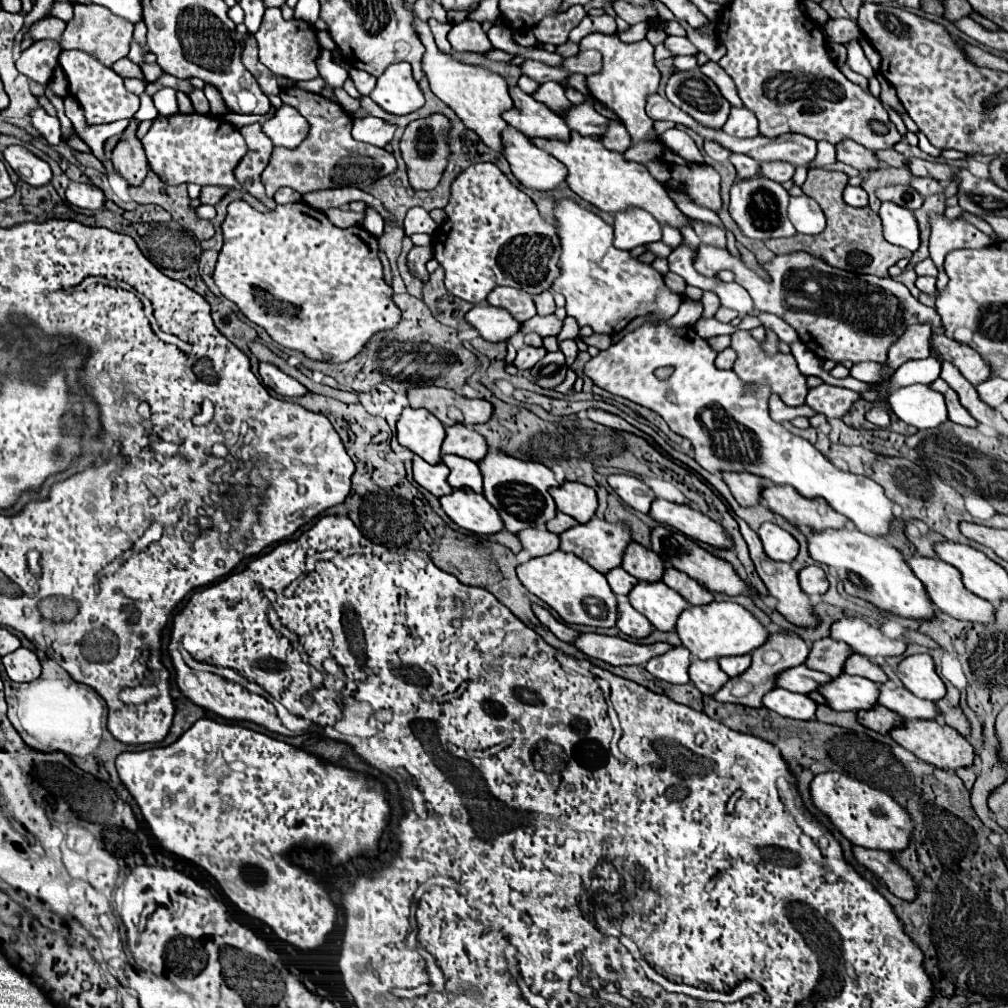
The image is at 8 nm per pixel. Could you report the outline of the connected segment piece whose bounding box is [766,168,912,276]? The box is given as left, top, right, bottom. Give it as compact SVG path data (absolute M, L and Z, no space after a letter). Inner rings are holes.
M810 168L808 178L802 184L802 190L806 196L814 198L822 212L826 214L826 228L818 236L792 236L792 238L778 238L778 240L766 240L766 246L774 254L790 254L798 252L800 248L824 258L830 266L858 272L858 274L876 274L876 276L888 276L888 268L896 264L900 258L910 258L910 250L902 250L890 242L884 240L882 234L882 222L876 212L870 208L852 208L844 202L842 190L848 186L848 176L844 172L832 172L824 168Z

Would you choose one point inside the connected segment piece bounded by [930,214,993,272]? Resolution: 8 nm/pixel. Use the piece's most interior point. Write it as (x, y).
(947, 235)

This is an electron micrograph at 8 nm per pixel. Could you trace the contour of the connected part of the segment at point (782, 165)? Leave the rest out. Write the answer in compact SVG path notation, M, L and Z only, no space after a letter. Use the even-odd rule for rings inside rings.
M762 162L760 164L760 174L768 176L776 182L788 182L796 172L796 166L790 166L790 162Z

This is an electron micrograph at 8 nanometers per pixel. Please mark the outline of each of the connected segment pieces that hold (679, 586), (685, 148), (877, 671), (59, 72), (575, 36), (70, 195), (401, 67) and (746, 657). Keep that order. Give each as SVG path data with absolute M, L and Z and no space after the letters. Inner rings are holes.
M666 568L666 574L662 576L662 580L674 588L688 604L694 604L694 606L700 606L700 604L708 604L714 600L714 596L704 588L700 586L696 580L692 580L688 574L684 572L678 572L674 568Z
M678 128L666 130L666 132L662 134L662 142L664 142L666 146L670 146L670 150L674 150L674 152L680 154L682 158L686 158L688 162L704 162L704 158L702 158L702 154L700 154L700 150L696 148L694 140L692 140L686 132L682 132L682 130L678 130Z
M850 654L850 662L846 662L846 674L856 674L856 676L864 676L872 682L888 682L886 674L882 672L882 668L874 662L870 662L866 656L860 656L860 654Z
M56 66L48 88L50 88L56 96L64 98L64 96L68 96L68 86L70 86L70 84L66 84L66 72L64 72L60 66Z
M586 16L572 32L570 40L580 42L586 34L592 32L604 32L604 34L614 34L616 32L616 20L612 16Z
M70 182L66 190L66 200L72 206L84 208L84 210L102 210L106 204L106 196L100 188L92 184L80 184L80 182Z
M408 62L392 64L380 78L370 98L392 114L408 114L424 106L420 84L414 82Z
M742 654L742 658L718 658L720 668L730 676L740 676L750 666L750 654Z

